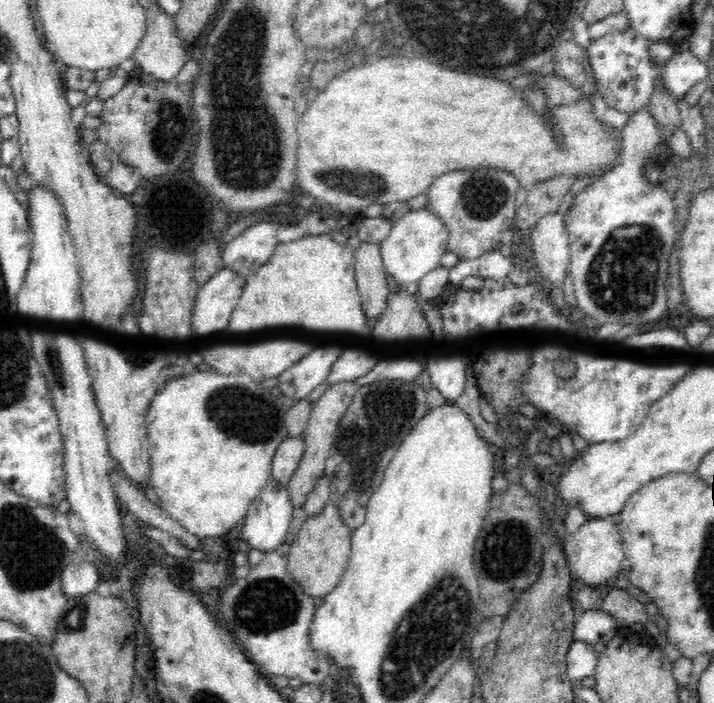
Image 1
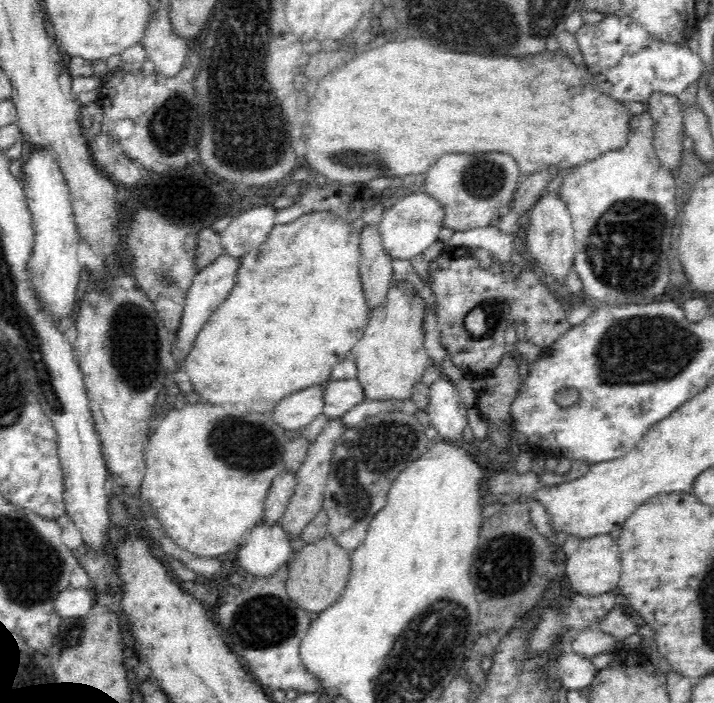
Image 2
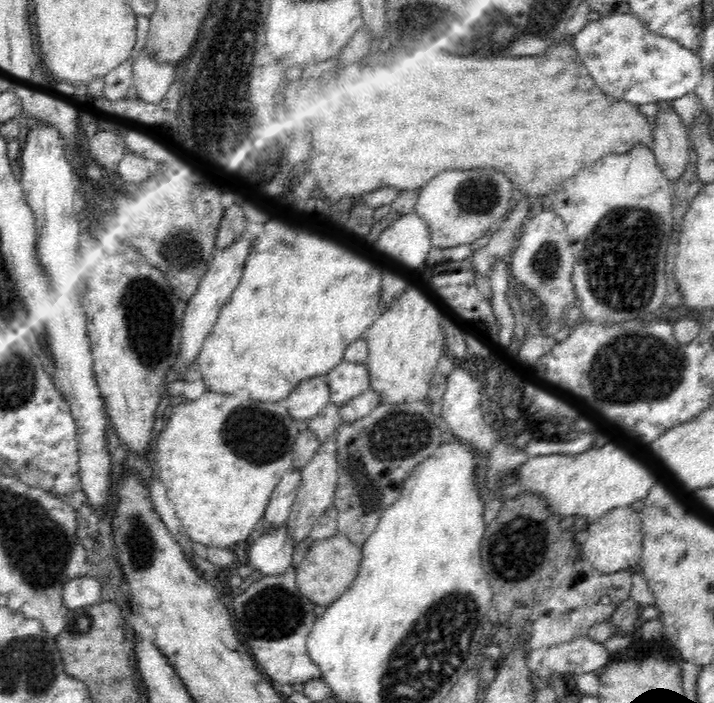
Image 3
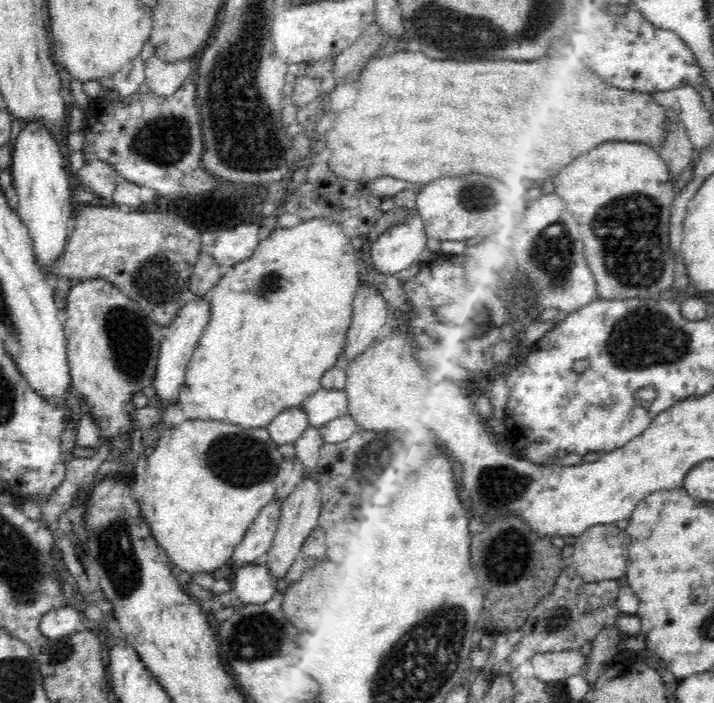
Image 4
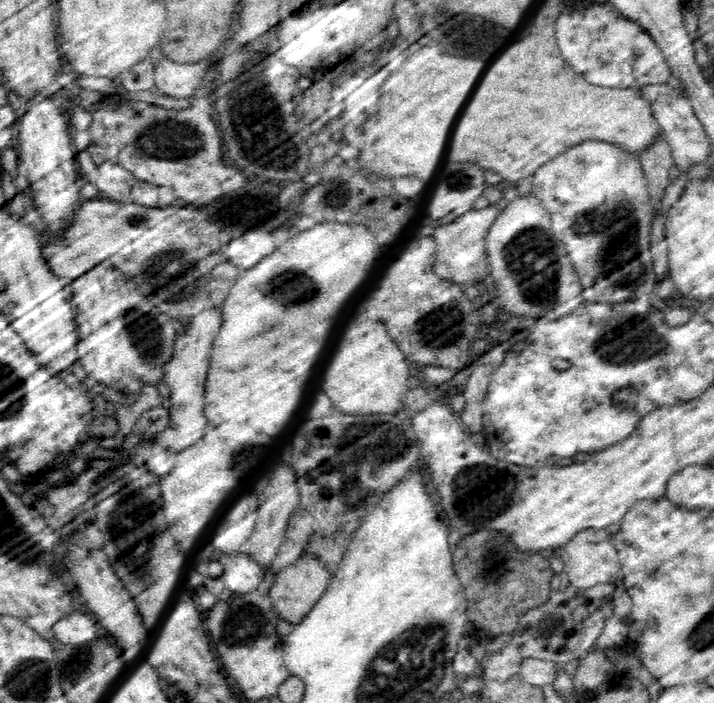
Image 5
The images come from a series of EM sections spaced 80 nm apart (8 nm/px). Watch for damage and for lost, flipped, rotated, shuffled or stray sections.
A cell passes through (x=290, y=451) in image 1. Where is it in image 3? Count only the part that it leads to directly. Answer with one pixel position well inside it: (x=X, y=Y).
(x=278, y=509)

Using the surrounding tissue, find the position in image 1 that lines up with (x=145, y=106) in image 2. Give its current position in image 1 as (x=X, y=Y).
(x=144, y=121)

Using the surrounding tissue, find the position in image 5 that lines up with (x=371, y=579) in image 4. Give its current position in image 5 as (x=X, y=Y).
(x=356, y=581)

